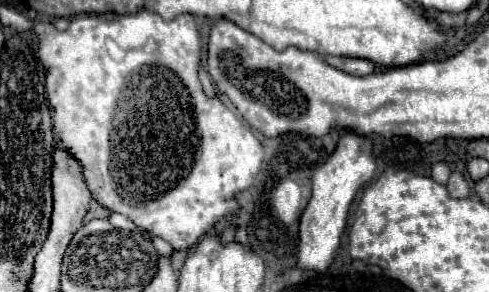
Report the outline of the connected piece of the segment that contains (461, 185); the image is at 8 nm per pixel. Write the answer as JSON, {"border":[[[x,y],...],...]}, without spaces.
{"border":[[[459,172],[451,174],[451,178],[447,182],[447,188],[449,188],[453,198],[465,198],[465,196],[469,196],[469,190],[471,190],[469,180],[463,174],[459,174]]]}

